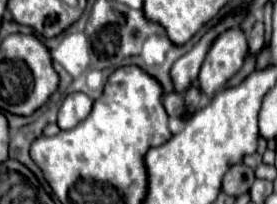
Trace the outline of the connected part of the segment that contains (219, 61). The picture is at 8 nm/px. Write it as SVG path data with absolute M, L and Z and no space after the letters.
M239 27L227 29L223 35L215 39L207 59L203 61L199 73L199 89L201 93L211 99L215 91L223 89L227 81L243 67L247 57L247 39Z

